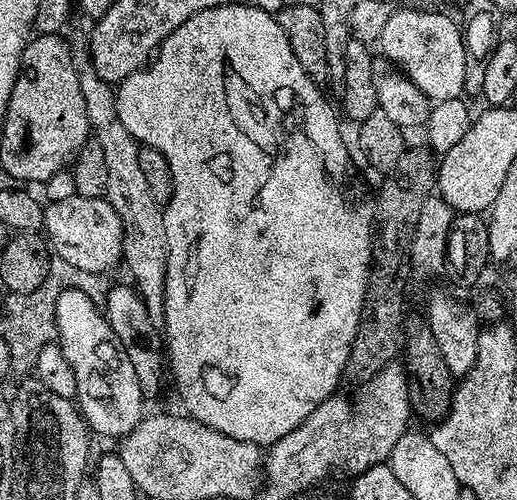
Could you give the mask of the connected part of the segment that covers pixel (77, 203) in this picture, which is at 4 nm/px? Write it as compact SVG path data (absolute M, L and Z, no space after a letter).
M75 195L50 202L44 210L43 229L54 254L87 273L107 275L120 266L125 232L118 212L105 198Z

